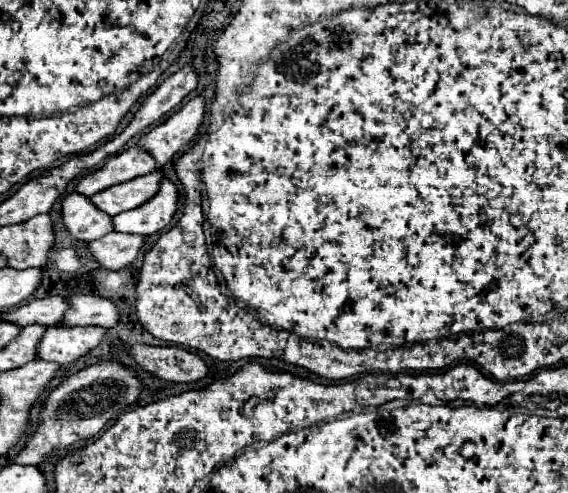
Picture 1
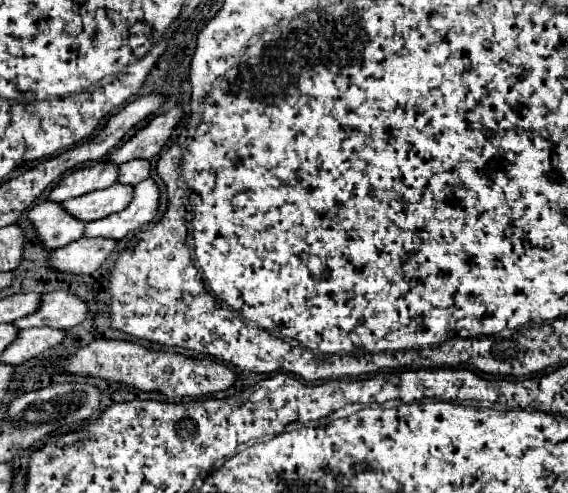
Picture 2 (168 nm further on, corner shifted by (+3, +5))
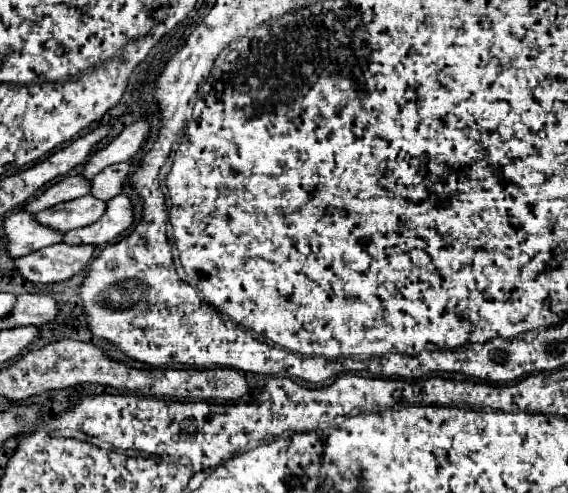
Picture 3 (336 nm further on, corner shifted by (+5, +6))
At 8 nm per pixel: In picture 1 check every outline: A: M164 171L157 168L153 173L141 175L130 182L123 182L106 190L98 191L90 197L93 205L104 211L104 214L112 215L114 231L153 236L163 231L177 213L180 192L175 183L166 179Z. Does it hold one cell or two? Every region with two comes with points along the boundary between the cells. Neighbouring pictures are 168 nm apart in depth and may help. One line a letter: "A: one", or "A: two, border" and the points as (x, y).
A: two, border (165, 177), (159, 184), (159, 188), (145, 202), (129, 210), (119, 212), (112, 217)

